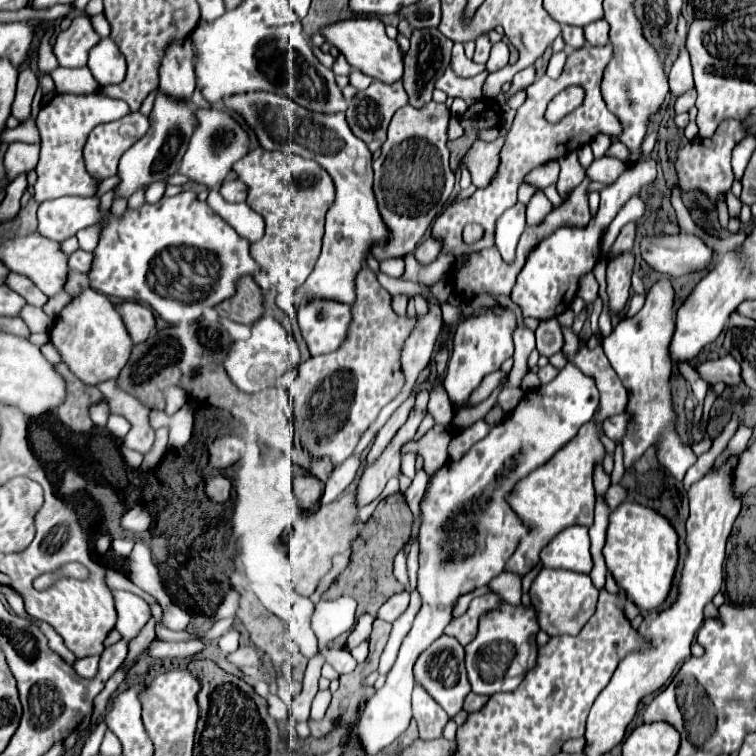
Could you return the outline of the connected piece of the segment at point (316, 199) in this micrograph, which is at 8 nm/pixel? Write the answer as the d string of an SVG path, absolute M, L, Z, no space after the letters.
M262 147L242 157L234 165L234 171L248 187L248 207L262 215L266 223L266 233L254 243L252 257L274 277L282 291L298 289L310 275L310 269L314 269L314 261L318 261L322 249L326 211L334 203L334 183L330 175L316 161L282 151L266 151Z

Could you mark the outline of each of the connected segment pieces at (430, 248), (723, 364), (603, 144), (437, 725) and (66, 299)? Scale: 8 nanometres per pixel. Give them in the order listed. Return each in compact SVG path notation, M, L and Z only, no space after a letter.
M426 239L424 243L418 245L418 249L414 251L416 259L422 263L422 265L430 265L440 253L440 243L436 243L434 239Z
M730 355L720 357L718 361L700 363L696 367L696 371L708 383L718 383L718 381L724 381L726 385L738 385L738 383L742 383L742 367Z
M596 135L594 141L590 143L592 147L592 153L594 153L594 159L600 159L606 155L608 151L608 135Z
M416 685L412 693L412 713L422 739L442 737L442 729L450 719L446 711L420 685Z
M58 293L58 295L54 295L52 299L50 299L50 303L46 303L44 305L44 311L46 313L60 313L68 303L72 301L72 295L70 293Z

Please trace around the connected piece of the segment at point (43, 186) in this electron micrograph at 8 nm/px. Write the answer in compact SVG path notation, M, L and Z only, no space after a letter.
M100 93L52 97L52 101L46 107L42 107L36 117L36 125L42 137L42 149L40 149L40 161L36 165L38 183L34 185L34 199L42 203L42 201L64 197L64 195L92 197L96 193L98 183L86 173L86 167L84 167L82 149L84 149L86 137L96 125L122 119L126 113L130 113L130 109L124 101L108 99L108 97L102 97Z

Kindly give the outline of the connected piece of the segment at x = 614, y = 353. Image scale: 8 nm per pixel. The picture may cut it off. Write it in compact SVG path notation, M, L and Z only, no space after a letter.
M662 277L648 289L642 311L638 311L632 319L628 317L620 321L614 327L614 331L604 339L602 347L610 365L614 367L614 371L618 373L622 385L628 389L630 395L626 411L632 413L632 423L622 443L624 465L632 465L634 461L638 461L638 457L642 457L642 453L652 443L658 441L658 459L662 467L678 481L682 481L688 467L694 465L696 455L692 453L692 449L680 443L672 427L674 421L674 409L670 397L672 365L668 359L668 345L674 333L674 315L676 315L676 293L672 281L668 277Z

